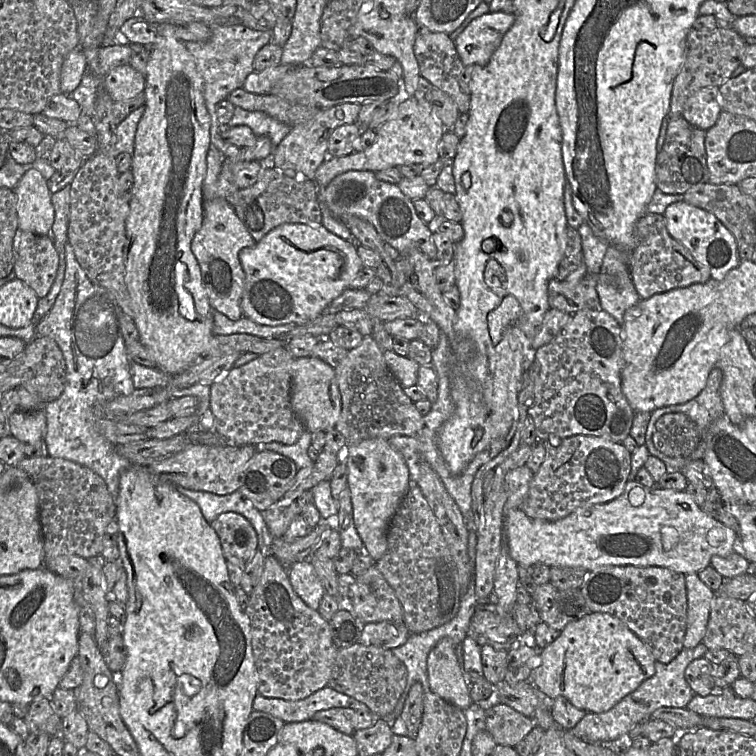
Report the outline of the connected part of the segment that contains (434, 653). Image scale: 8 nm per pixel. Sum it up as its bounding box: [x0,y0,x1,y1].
[427,638,473,710]

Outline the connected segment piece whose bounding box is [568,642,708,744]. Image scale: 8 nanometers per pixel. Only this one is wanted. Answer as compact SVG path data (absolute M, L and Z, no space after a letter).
M701 642L694 648L684 647L667 664L655 661L654 675L643 681L635 691L625 696L607 712L599 714L587 712L577 725L568 731L585 742L599 744L605 741L622 740L635 724L649 720L651 714L659 708L687 708L695 693L685 679L686 667L693 660L703 657L707 650L708 648Z

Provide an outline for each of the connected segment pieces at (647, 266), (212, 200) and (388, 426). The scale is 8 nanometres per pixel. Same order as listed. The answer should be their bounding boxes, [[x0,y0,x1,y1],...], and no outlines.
[[629,214,711,299],[191,145,256,321],[334,335,424,446]]

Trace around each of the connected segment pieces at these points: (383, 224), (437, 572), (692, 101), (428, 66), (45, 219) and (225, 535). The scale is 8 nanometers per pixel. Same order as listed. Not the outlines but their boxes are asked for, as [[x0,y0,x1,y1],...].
[[318,170,437,259],[375,485,460,634],[682,86,721,131],[414,27,470,113],[16,168,54,235],[210,512,258,562]]

